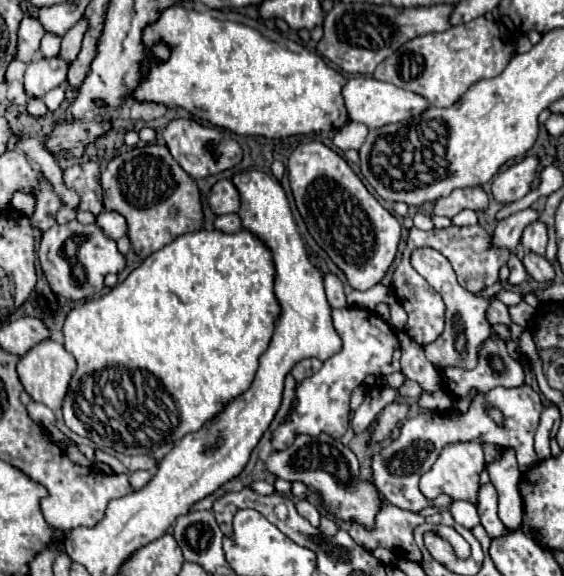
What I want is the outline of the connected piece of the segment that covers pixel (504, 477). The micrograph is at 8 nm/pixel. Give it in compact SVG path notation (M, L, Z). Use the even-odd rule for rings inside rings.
M512 448L504 450L504 456L486 466L488 474L490 474L490 482L498 492L498 518L500 522L510 528L510 530L518 530L522 526L522 512L524 512L524 504L520 498L520 470L516 464L516 456Z

